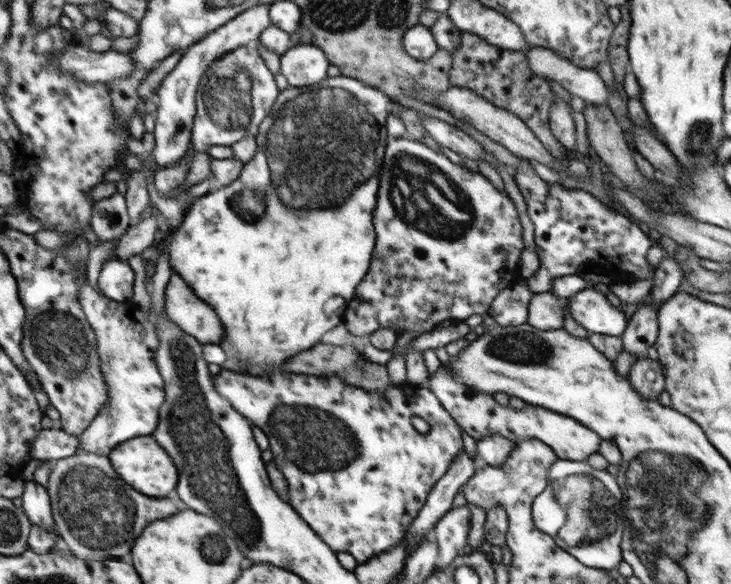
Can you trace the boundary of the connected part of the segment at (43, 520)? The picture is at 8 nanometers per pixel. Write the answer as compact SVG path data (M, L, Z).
M34 480L25 481L21 498L24 512L31 520L31 524L40 525L49 531L54 531L55 520L53 519L47 488Z

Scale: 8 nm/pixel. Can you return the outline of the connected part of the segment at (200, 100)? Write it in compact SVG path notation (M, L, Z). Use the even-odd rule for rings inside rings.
M245 45L226 52L224 56L216 59L207 70L206 74L200 79L197 93L195 94L196 114L193 118L191 131L191 143L195 153L206 152L210 146L230 146L245 136L256 136L259 133L260 124L272 106L277 101L280 94L273 72L266 66L265 61L260 56L256 46Z

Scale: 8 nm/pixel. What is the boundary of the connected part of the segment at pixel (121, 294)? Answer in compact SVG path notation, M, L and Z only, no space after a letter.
M107 260L100 270L98 286L108 298L116 302L128 301L134 294L134 270L126 261Z

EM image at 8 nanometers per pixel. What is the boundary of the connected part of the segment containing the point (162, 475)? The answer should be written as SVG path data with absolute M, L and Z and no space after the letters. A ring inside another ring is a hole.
M152 435L132 437L130 440L120 443L111 450L108 459L126 484L130 484L134 490L140 490L146 496L166 498L176 488L178 470L172 464L172 458L168 456L164 448L160 448L156 444L156 439Z

